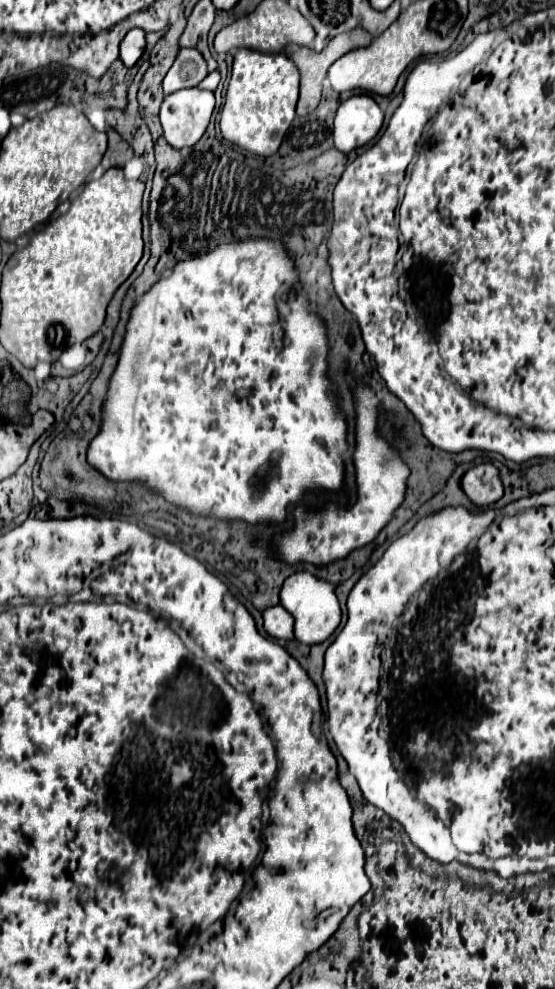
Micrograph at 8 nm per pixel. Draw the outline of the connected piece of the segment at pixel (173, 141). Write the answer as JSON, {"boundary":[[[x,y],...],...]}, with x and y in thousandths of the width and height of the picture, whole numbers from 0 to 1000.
{"boundary":[[[346,88],[299,96],[288,108],[288,122],[299,143],[317,151],[357,145],[378,124],[382,112],[382,92]]]}

